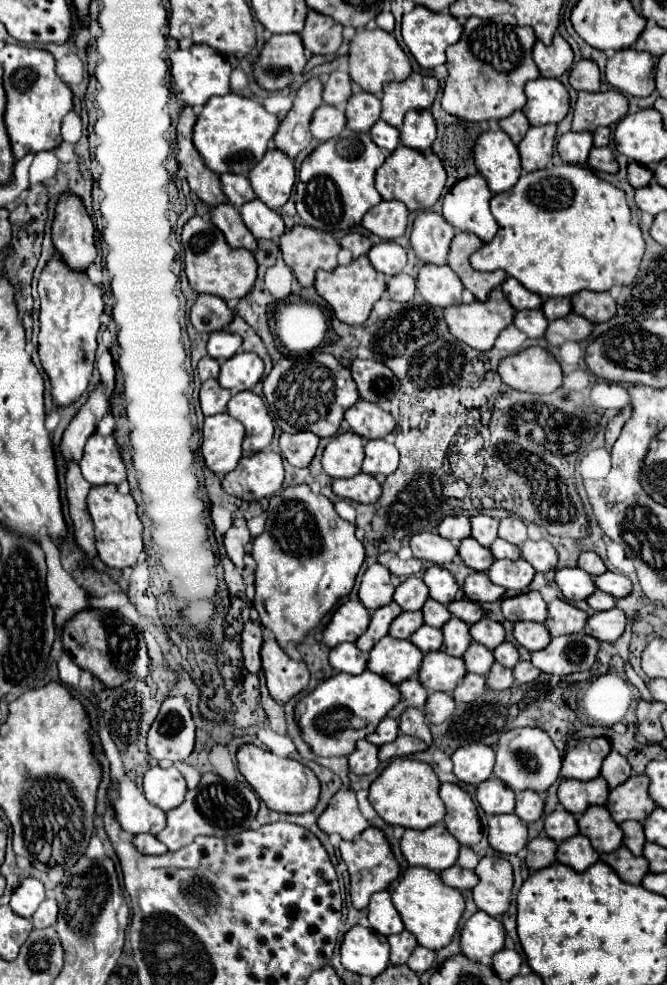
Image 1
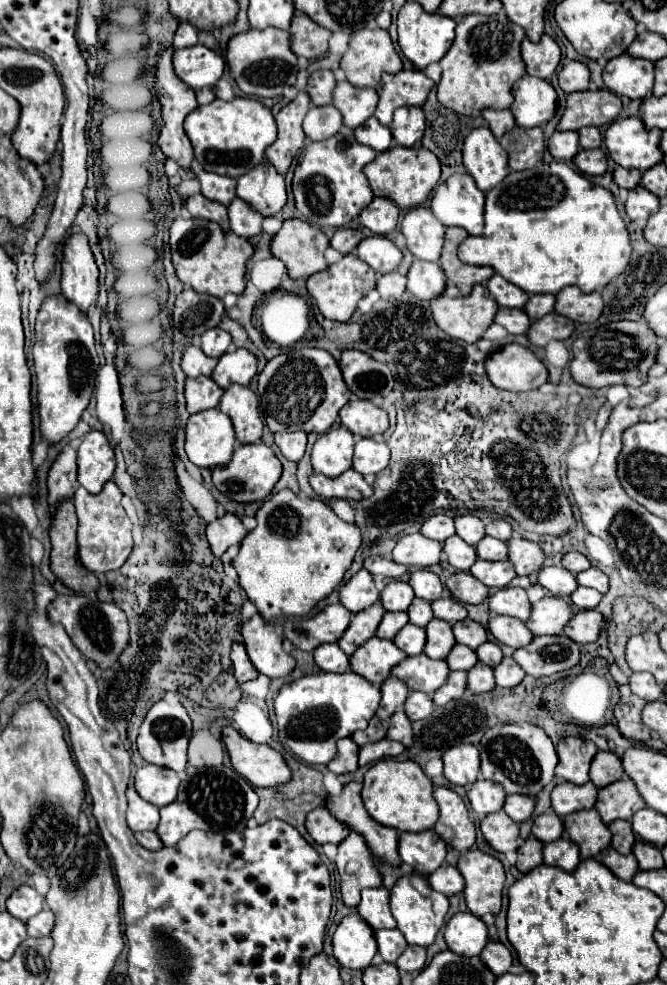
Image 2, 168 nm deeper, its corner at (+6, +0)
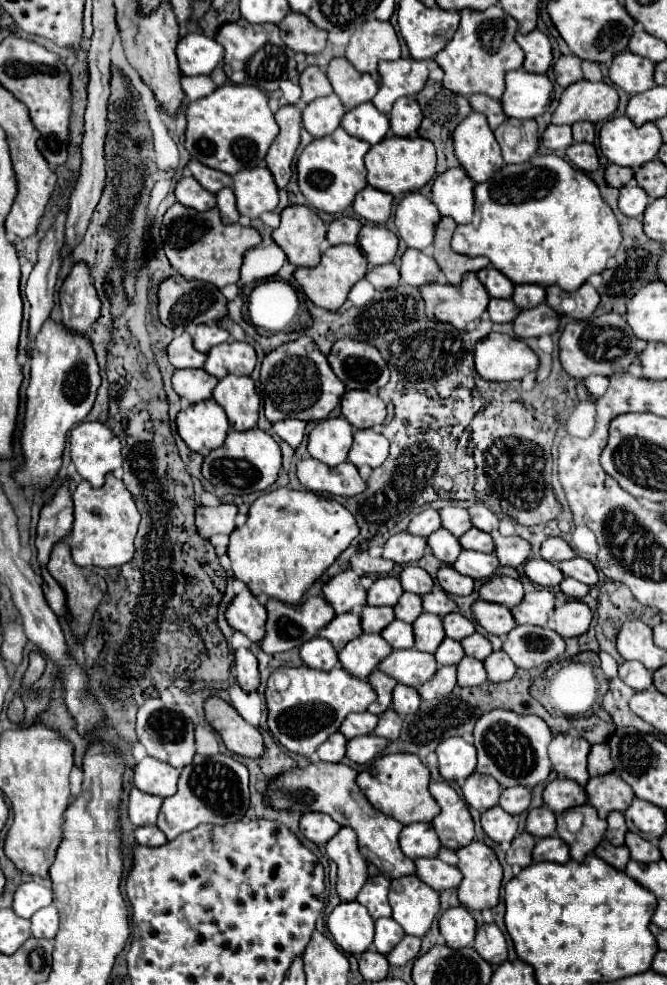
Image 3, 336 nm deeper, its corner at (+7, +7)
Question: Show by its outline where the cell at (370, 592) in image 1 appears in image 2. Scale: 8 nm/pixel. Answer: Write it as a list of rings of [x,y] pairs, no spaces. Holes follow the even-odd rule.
[[[363,568],[341,588],[339,596],[341,596],[341,604],[349,608],[349,612],[357,614],[379,600],[379,590],[375,586],[373,576]]]

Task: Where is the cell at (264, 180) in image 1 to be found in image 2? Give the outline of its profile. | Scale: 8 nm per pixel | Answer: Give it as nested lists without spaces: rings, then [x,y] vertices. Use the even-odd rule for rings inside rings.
[[[257,164],[247,174],[237,178],[237,196],[249,202],[263,216],[273,216],[287,202],[285,178],[275,172],[273,164]]]

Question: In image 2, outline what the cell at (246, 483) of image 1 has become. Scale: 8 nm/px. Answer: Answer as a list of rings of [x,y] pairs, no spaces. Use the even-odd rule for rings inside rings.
[[[243,444],[235,450],[235,454],[227,466],[213,470],[213,484],[221,492],[225,492],[227,498],[231,498],[235,502],[257,502],[257,500],[265,500],[271,494],[279,476],[281,476],[281,462],[269,446],[265,446],[265,444],[247,444],[245,446]]]

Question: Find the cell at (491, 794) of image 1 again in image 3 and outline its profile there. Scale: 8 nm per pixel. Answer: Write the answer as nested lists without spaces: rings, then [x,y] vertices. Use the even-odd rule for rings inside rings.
[[[474,771],[462,785],[462,793],[470,807],[474,807],[478,811],[486,811],[486,809],[498,805],[500,785],[498,785],[498,781],[494,781],[494,777],[486,777],[486,775]]]

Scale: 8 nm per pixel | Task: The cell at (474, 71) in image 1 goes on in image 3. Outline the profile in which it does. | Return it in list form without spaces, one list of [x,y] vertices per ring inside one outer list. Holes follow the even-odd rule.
[[[492,5],[486,11],[464,9],[460,11],[460,17],[460,27],[452,41],[436,55],[436,63],[444,69],[444,85],[452,93],[462,93],[466,97],[482,93],[500,99],[504,93],[504,75],[512,69],[520,69],[524,61],[524,53],[514,41],[518,23],[498,5]]]

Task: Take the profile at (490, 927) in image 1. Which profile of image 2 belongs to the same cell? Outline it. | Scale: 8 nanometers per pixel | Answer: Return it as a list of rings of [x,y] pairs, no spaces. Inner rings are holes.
[[[471,912],[455,914],[447,922],[445,942],[449,950],[461,956],[479,956],[489,942],[487,926],[481,922],[481,918],[473,916]]]

